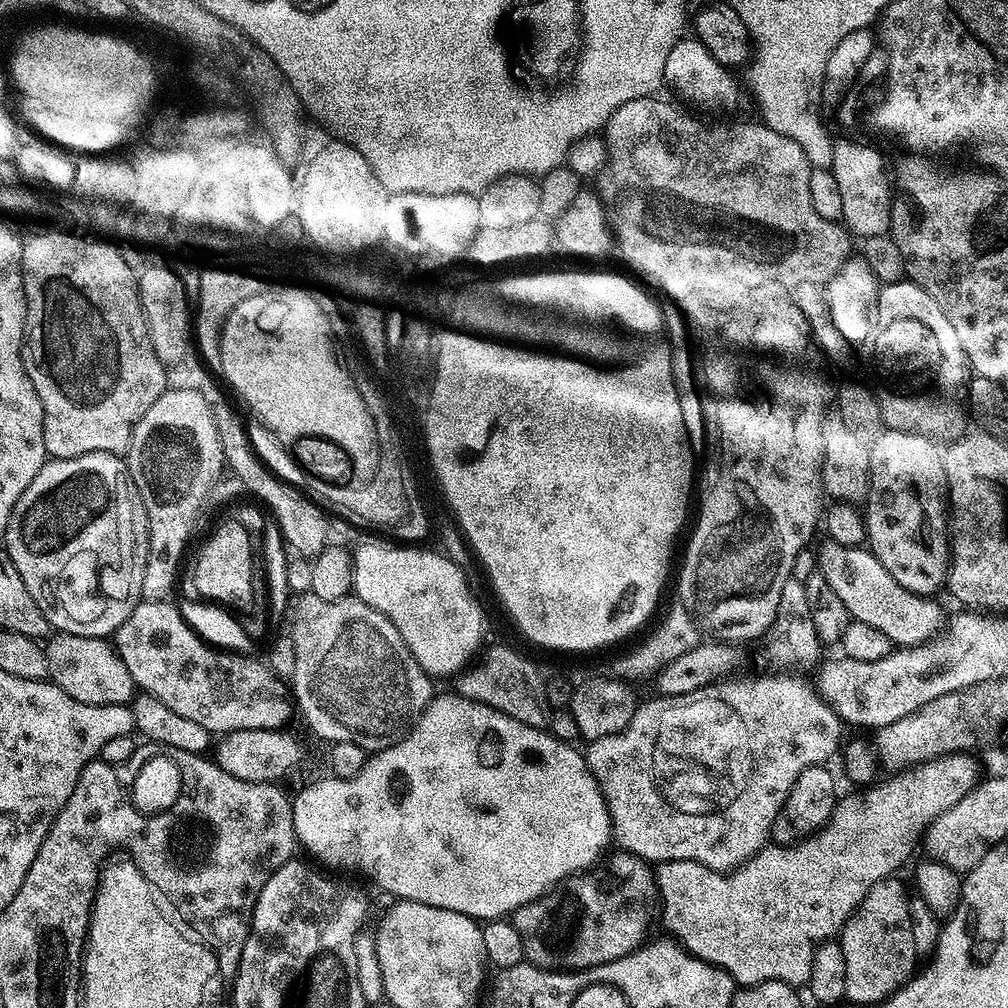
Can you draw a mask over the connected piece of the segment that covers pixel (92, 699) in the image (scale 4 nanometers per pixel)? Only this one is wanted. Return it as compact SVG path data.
M53 631L47 637L43 649L48 667L47 679L66 690L70 698L90 706L128 704L133 699L137 691L136 683L132 680L130 670L126 670L126 662L122 662L115 647L107 639Z

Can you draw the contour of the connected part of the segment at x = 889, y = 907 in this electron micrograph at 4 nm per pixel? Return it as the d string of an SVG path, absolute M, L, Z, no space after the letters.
M900 878L870 886L852 917L840 929L838 943L846 957L847 1003L883 1005L912 979L918 963L912 933L912 905Z

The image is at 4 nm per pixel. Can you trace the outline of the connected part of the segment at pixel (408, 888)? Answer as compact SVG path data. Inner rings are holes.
M459 694L433 695L432 701L425 706L424 713L412 725L408 734L394 746L371 753L362 770L354 774L354 778L327 779L316 780L313 784L306 785L297 796L291 797L294 830L299 847L305 848L313 856L313 861L321 860L325 869L353 868L354 871L369 876L382 891L396 896L392 898L422 902L426 906L438 906L442 910L454 910L463 916L471 916L477 922L507 917L549 892L559 880L593 867L599 861L596 859L599 858L600 851L607 846L608 840L610 844L613 839L612 823L600 787L592 777L592 771L588 769L585 753L579 747L554 739L551 731L532 729L482 702L472 701Z

